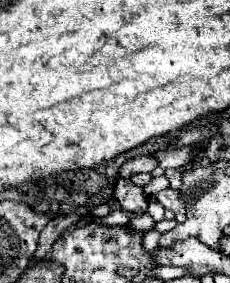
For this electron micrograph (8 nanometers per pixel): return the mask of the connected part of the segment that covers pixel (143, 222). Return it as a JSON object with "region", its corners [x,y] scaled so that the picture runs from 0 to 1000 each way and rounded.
{"region":[[[626,753],[617,767],[591,767],[591,774],[565,788],[565,802],[635,823],[635,816],[652,816],[652,809],[670,809],[670,802],[678,802],[678,781],[670,781],[643,753]]]}

